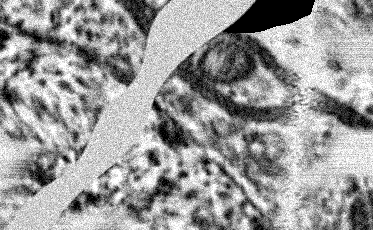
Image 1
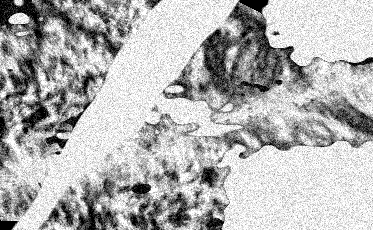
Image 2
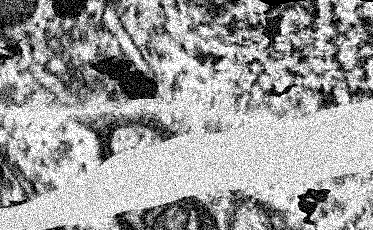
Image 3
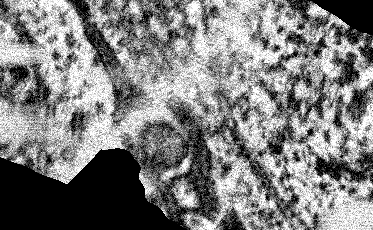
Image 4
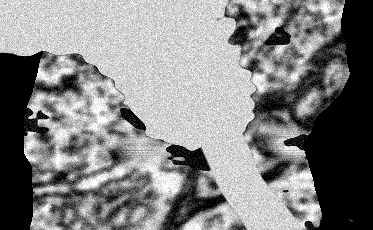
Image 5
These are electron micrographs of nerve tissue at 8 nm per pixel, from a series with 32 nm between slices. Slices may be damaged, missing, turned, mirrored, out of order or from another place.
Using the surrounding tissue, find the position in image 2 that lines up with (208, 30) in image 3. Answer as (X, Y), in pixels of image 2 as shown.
(202, 209)

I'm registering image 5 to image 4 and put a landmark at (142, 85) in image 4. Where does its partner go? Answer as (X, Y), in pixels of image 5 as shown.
(170, 202)

